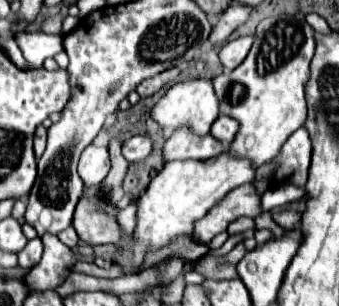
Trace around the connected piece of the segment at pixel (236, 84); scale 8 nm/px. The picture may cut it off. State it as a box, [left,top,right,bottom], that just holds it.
[212,16,314,168]

